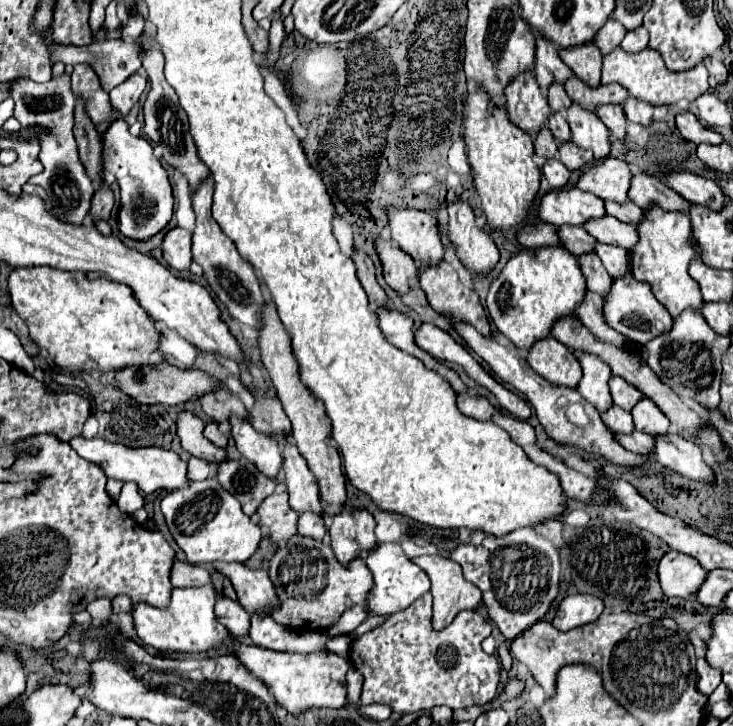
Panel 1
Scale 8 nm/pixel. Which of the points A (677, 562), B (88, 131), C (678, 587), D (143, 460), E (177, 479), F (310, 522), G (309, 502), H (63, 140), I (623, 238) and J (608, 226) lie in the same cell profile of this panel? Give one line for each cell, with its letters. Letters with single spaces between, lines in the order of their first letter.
A C
B
D E
F
G
H
I J

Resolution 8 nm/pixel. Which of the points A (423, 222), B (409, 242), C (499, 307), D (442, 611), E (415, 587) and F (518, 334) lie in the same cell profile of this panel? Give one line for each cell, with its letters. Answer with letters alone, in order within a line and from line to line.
A B
C F
D
E

